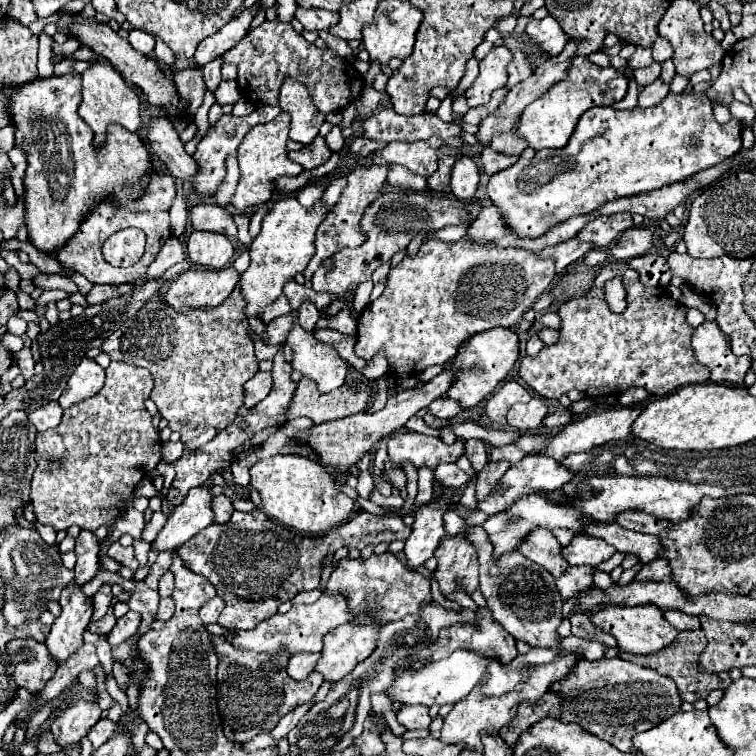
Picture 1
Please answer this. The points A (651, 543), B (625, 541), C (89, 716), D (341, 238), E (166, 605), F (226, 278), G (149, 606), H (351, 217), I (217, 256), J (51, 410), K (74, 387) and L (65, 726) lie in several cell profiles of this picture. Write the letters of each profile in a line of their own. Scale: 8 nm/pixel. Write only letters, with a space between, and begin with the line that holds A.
A B
C L
D H
E
F
G
I
J
K

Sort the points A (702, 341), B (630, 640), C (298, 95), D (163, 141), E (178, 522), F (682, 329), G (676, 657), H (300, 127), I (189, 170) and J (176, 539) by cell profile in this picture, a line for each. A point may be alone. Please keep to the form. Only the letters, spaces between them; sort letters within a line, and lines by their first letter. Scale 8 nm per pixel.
A
B
C H
D I
E J
F
G

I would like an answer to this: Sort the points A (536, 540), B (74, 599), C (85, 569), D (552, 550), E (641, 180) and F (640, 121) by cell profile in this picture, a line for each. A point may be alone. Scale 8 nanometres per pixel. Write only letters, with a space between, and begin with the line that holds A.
A D
B
C
E F

